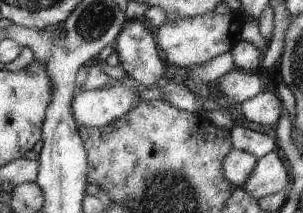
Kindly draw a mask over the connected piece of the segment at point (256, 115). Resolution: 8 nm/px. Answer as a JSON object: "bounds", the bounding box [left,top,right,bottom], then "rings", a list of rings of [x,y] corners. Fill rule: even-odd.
{"bounds":[241,91,282,127],"rings":[[[271,91],[254,95],[253,98],[241,104],[241,109],[245,119],[251,124],[259,123],[259,125],[273,127],[282,117],[281,101]]]}

